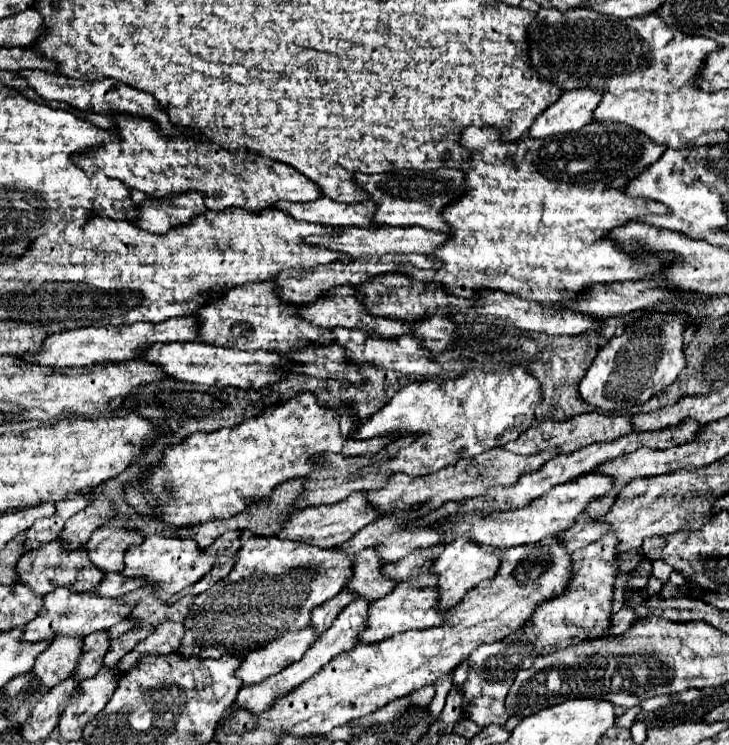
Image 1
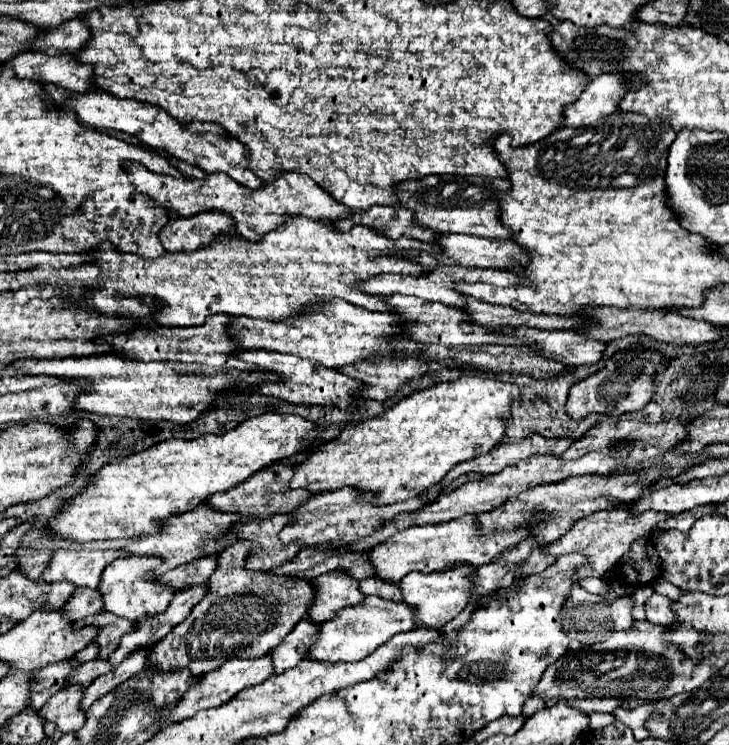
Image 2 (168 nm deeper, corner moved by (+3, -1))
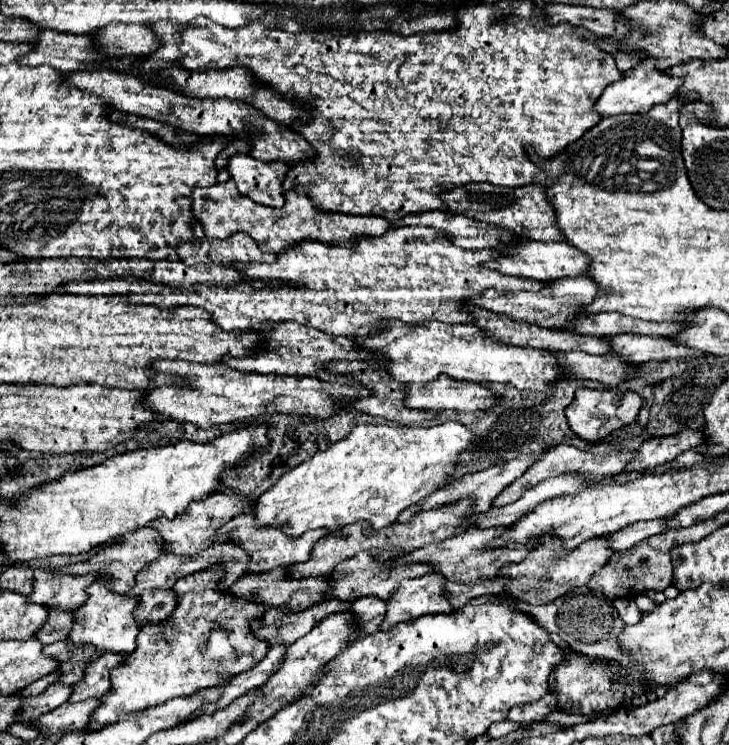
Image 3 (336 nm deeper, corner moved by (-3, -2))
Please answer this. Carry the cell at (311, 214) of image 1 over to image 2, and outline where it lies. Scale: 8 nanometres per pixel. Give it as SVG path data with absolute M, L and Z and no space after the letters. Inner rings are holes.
M374 206L364 214L354 214L346 220L332 222L332 226L340 228L340 230L350 230L350 226L354 226L354 224L366 224L370 228L384 230L382 234L390 234L392 238L410 236L410 238L418 238L424 242L430 242L432 238L436 238L436 234L432 234L432 230L420 230L420 226L412 226L412 214L408 214L408 210L404 210L400 206L398 206L398 212L392 206L382 206L382 208Z

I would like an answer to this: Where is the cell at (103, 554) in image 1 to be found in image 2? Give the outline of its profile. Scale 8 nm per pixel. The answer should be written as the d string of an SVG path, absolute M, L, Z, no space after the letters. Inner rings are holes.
M54 550L52 560L40 580L44 582L60 582L68 580L76 586L96 590L100 584L100 576L108 564L116 558L128 556L126 550Z

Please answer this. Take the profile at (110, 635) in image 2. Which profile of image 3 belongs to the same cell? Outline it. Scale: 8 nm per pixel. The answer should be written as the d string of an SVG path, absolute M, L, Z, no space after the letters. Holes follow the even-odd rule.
M62 639L46 645L50 655L58 655L60 661L62 683L77 683L85 674L85 668L98 657L96 647L90 643L72 643L70 639Z

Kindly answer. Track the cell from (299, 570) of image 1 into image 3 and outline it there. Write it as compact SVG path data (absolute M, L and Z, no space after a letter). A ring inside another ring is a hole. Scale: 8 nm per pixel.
M214 565L206 571L198 571L194 575L178 579L174 585L178 607L164 623L164 641L162 623L154 625L148 621L138 635L136 651L128 659L128 653L108 651L86 669L86 677L78 683L74 699L70 701L102 697L110 691L102 699L102 705L94 711L88 723L90 729L100 729L108 723L114 723L116 717L132 715L136 711L144 711L146 707L156 707L178 695L192 695L202 687L210 687L218 671L226 671L226 675L238 675L254 667L258 661L262 661L262 657L266 657L270 645L268 641L258 639L250 625L252 621L262 619L262 615L266 613L266 605L252 599L242 599L238 595L230 595L228 591L220 589L224 575L224 567Z

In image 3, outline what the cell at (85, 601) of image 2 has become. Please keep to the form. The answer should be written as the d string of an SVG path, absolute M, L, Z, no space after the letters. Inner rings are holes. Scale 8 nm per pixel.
M56 609L50 611L48 623L44 623L38 629L38 639L42 639L42 643L54 643L60 639L66 639L70 629L72 629L72 617L74 617L74 609Z

